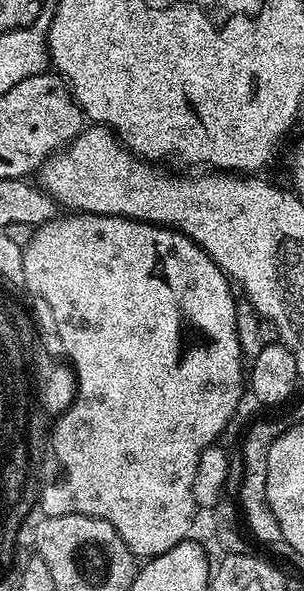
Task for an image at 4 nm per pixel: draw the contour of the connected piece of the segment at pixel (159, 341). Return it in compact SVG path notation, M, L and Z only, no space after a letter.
M66 213L49 219L35 230L32 241L27 245L24 257L24 282L30 279L34 291L42 291L58 315L58 327L62 327L62 337L69 347L70 355L77 360L78 395L74 403L55 425L58 454L62 463L70 467L70 491L44 489L40 498L40 511L46 517L60 517L58 511L67 515L87 515L108 521L120 533L124 545L135 557L153 557L168 553L178 543L191 538L194 512L192 481L196 481L196 465L205 447L213 447L219 442L222 427L230 423L238 402L244 395L244 358L236 333L236 295L230 292L231 280L212 261L212 257L200 245L196 245L184 232L173 227L161 227L158 223L145 223L139 219L125 219L119 215L88 215Z

